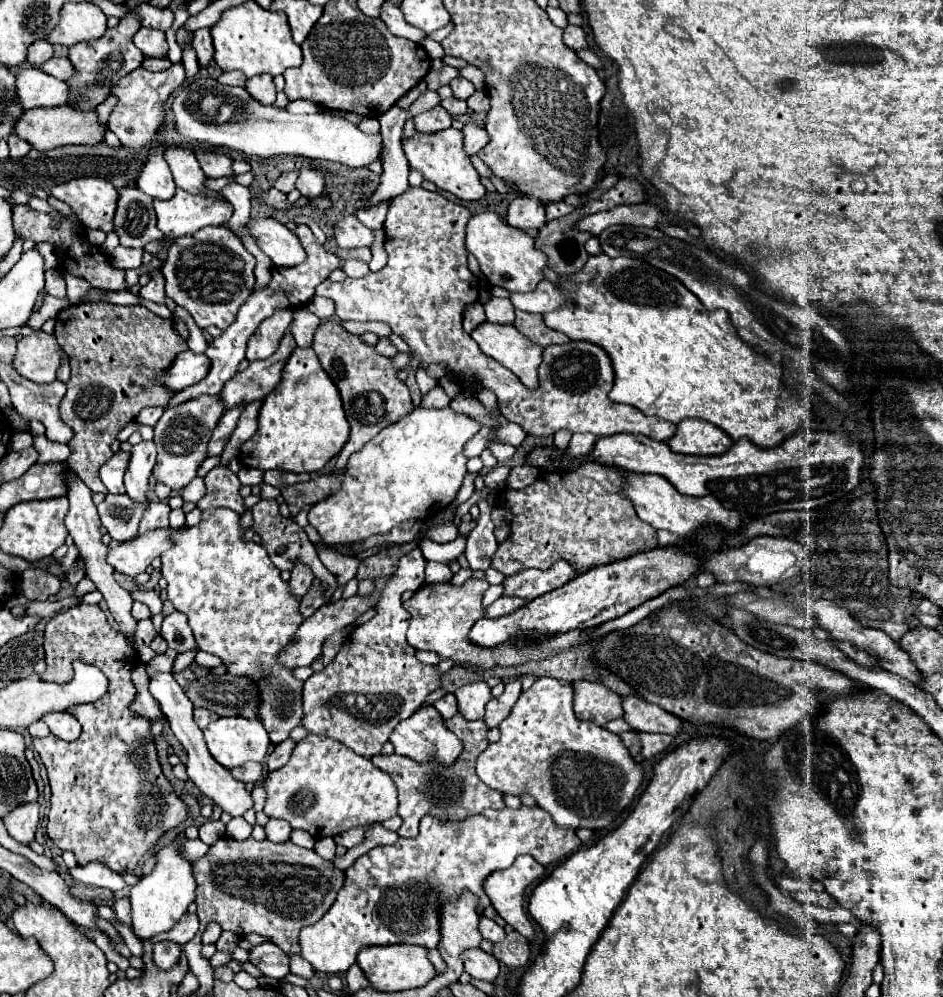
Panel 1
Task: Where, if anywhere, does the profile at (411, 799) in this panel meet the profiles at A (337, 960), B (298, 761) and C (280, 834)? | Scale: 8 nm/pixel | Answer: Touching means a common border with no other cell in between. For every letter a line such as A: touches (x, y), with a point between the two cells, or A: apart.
A: touches (449, 822)
B: touches (392, 781)
C: apart

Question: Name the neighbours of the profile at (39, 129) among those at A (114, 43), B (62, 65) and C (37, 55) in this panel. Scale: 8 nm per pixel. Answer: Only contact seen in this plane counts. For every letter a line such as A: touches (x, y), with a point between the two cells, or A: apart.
A: touches (79, 110)
B: apart
C: apart

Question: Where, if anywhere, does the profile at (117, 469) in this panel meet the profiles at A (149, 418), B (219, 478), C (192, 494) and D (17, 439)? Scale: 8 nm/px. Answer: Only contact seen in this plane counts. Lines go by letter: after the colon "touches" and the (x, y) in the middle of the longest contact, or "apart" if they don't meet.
A: apart
B: apart
C: apart
D: apart

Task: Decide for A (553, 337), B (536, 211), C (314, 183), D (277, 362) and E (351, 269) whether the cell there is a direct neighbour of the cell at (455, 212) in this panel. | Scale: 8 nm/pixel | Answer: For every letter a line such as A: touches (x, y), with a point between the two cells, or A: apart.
A: touches (556, 344)
B: apart
C: apart
D: apart
E: touches (357, 277)

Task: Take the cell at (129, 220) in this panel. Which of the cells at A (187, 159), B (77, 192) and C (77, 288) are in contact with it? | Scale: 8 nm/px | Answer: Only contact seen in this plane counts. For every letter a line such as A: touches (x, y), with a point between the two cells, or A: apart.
A: apart
B: touches (114, 211)
C: apart

